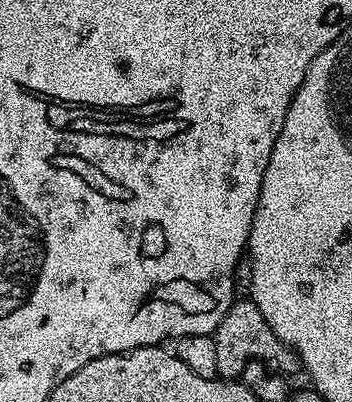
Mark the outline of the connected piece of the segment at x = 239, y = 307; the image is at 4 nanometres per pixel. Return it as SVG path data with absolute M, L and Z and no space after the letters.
M250 299L236 300L235 304L229 307L225 319L221 319L213 336L217 347L217 371L220 378L238 378L250 361L272 363L271 361L277 360L278 357L278 372L284 375L300 372L298 355L279 341L277 335L273 335L273 327L269 327L269 323L265 323L265 315L261 315L261 311L257 311L255 302Z

